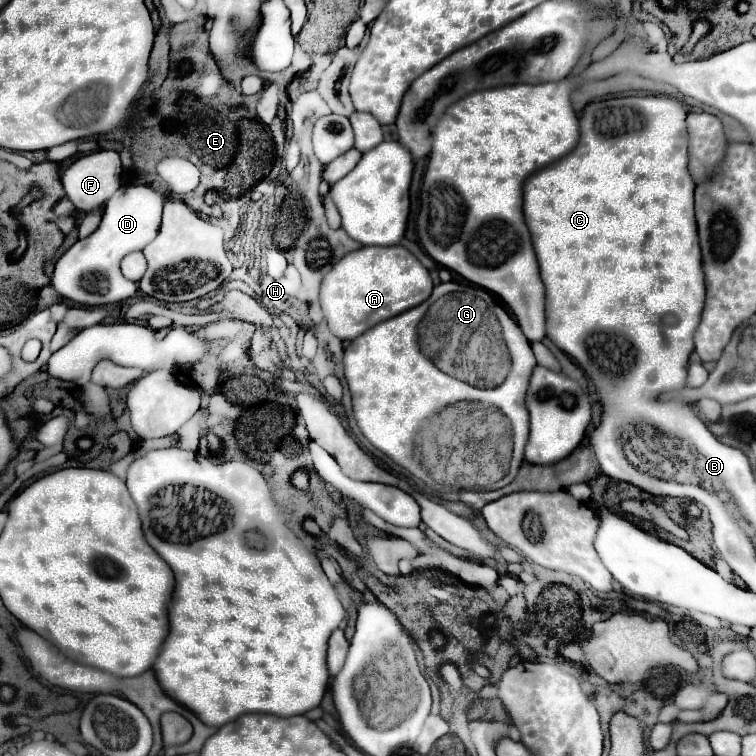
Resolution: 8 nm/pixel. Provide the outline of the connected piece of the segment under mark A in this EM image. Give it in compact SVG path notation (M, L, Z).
M364 246L346 254L324 276L320 304L332 334L340 340L354 340L372 326L428 300L430 294L430 272L404 246Z

